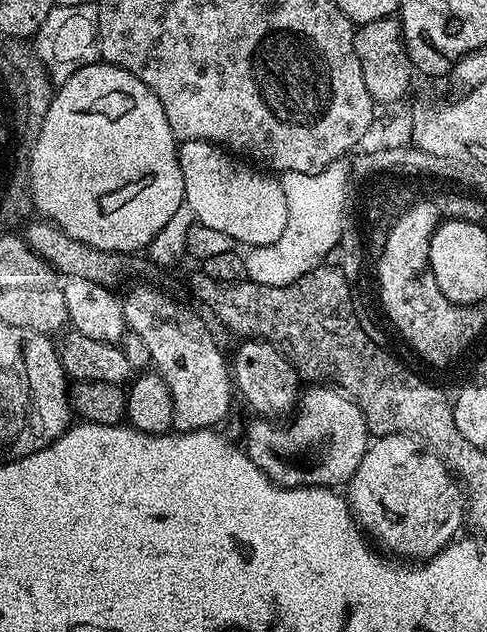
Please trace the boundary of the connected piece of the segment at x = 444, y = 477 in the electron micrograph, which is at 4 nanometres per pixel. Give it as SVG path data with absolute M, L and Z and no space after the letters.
M411 434L376 436L346 484L348 506L360 531L377 549L408 562L423 562L439 554L457 539L456 531L466 520L461 485L436 452L420 452L420 447L421 441Z

